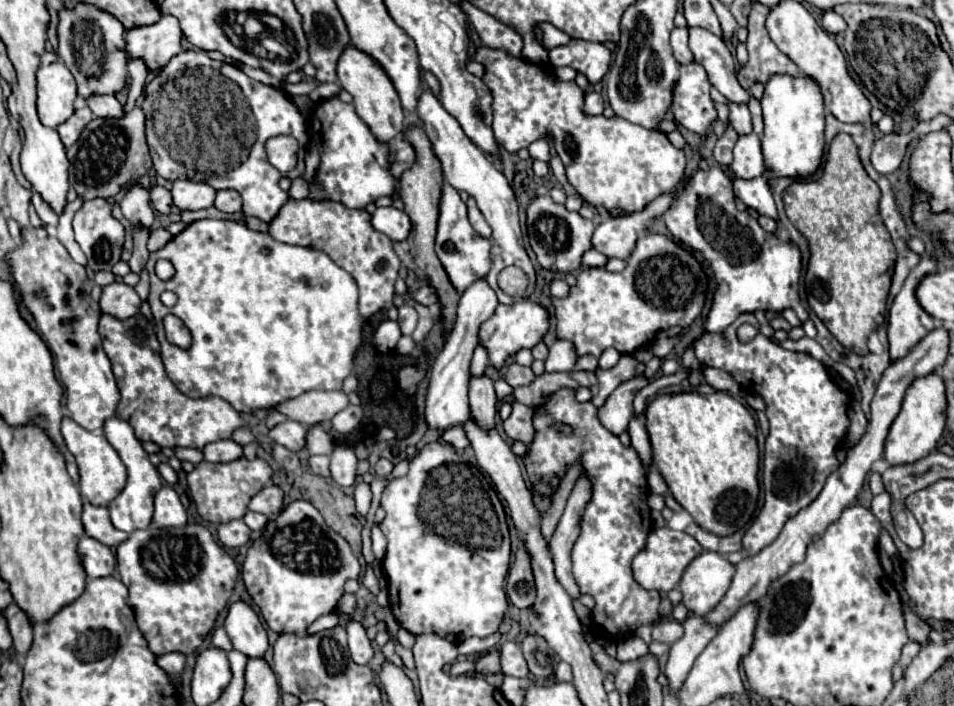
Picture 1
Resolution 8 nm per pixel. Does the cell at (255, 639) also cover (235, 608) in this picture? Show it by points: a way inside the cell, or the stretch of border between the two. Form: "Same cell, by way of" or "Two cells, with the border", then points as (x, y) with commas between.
Same cell, by way of (245, 624)

